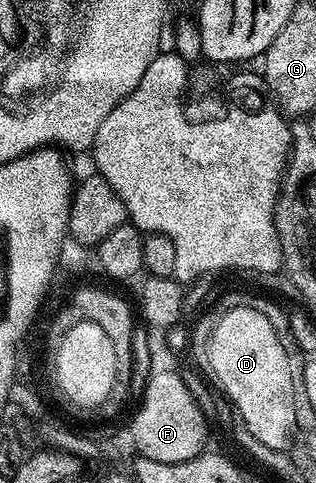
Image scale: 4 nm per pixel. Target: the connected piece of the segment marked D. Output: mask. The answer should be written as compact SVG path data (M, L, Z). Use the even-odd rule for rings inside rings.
M253 306L245 308L237 308L236 310L228 310L228 314L224 314L220 318L220 322L216 326L216 330L210 336L208 345L208 360L210 356L209 371L214 373L214 379L217 386L223 388L225 395L231 405L236 409L240 420L246 424L252 435L255 435L260 442L264 442L265 446L270 446L272 450L286 452L294 443L296 435L296 406L294 405L294 383L292 382L292 366L288 366L288 354L284 354L284 346L282 340L276 334L276 330L272 330L272 322L268 322L268 318L264 318L264 314L260 314L260 310L256 310Z

